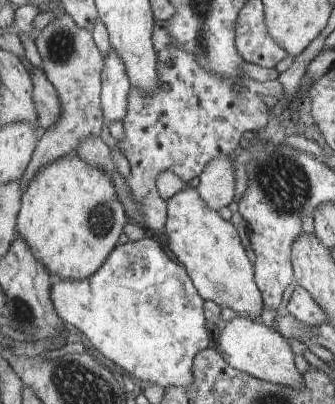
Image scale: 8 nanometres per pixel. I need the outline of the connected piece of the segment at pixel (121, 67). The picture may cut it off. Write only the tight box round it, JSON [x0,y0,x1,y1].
[101,48,133,127]

